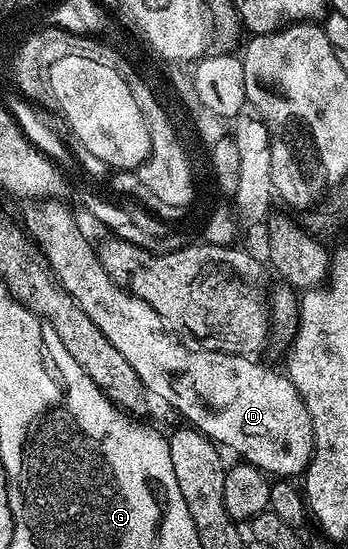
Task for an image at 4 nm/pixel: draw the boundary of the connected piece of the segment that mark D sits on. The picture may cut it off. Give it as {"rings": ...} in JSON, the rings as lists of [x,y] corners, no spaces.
{"rings":[[[41,200],[25,214],[24,229],[28,237],[35,243],[40,254],[49,264],[49,269],[61,286],[87,312],[87,316],[95,322],[95,328],[103,332],[103,336],[119,350],[123,360],[135,368],[135,376],[139,376],[142,386],[150,395],[162,398],[169,406],[174,406],[187,419],[194,422],[196,429],[211,439],[219,442],[229,450],[242,454],[244,461],[250,466],[269,476],[304,475],[313,458],[313,429],[311,416],[307,416],[307,406],[299,396],[295,384],[288,376],[281,378],[264,370],[257,362],[251,362],[245,354],[218,354],[212,350],[193,348],[188,350],[186,343],[170,327],[162,322],[158,314],[141,298],[136,298],[128,290],[119,287],[107,276],[107,272],[98,261],[94,247],[89,246],[87,239],[81,235],[73,214],[59,200]]]}

